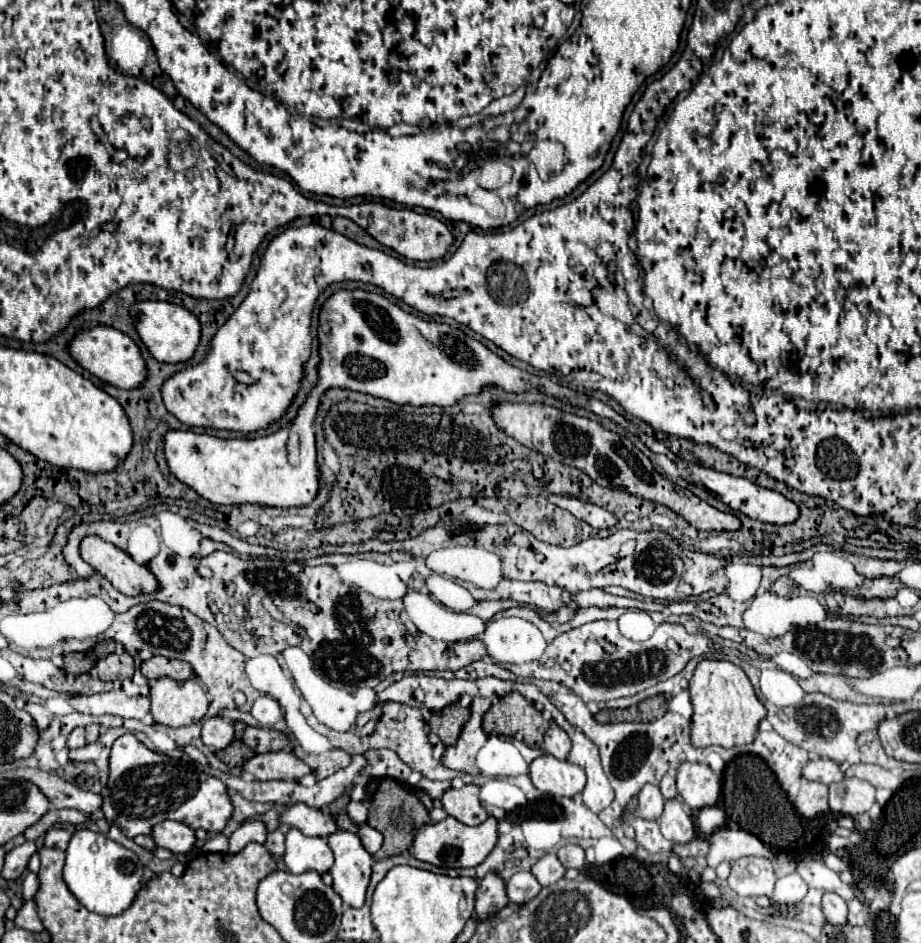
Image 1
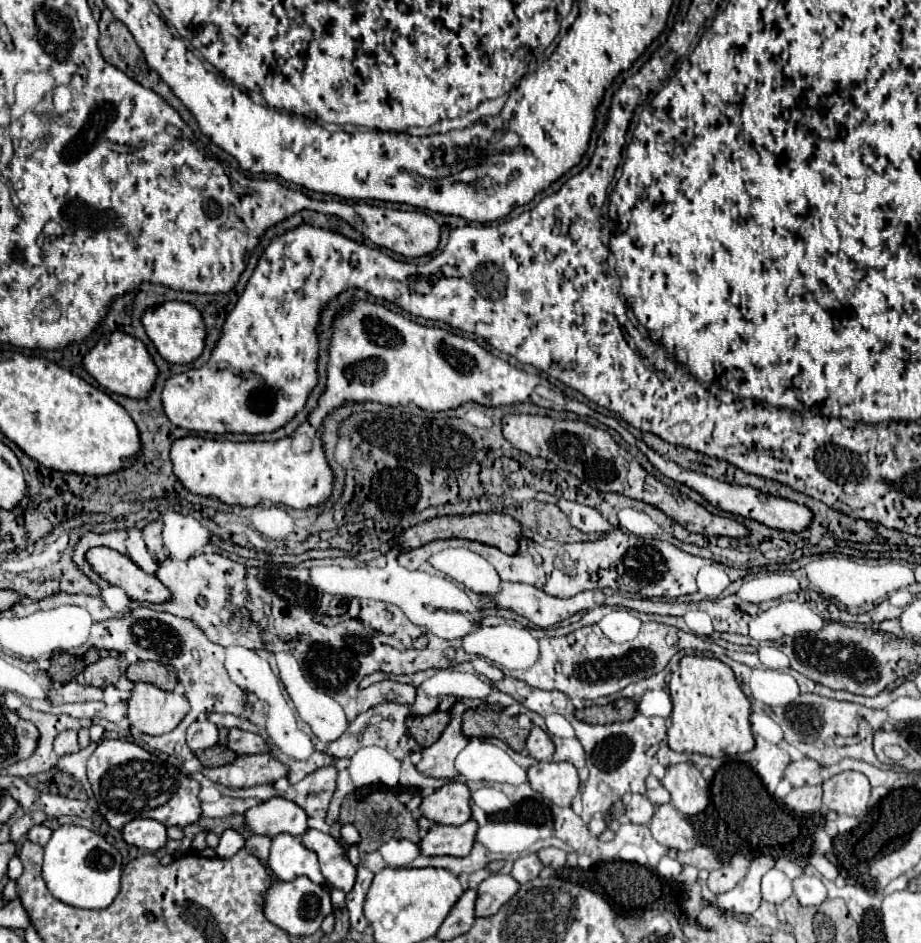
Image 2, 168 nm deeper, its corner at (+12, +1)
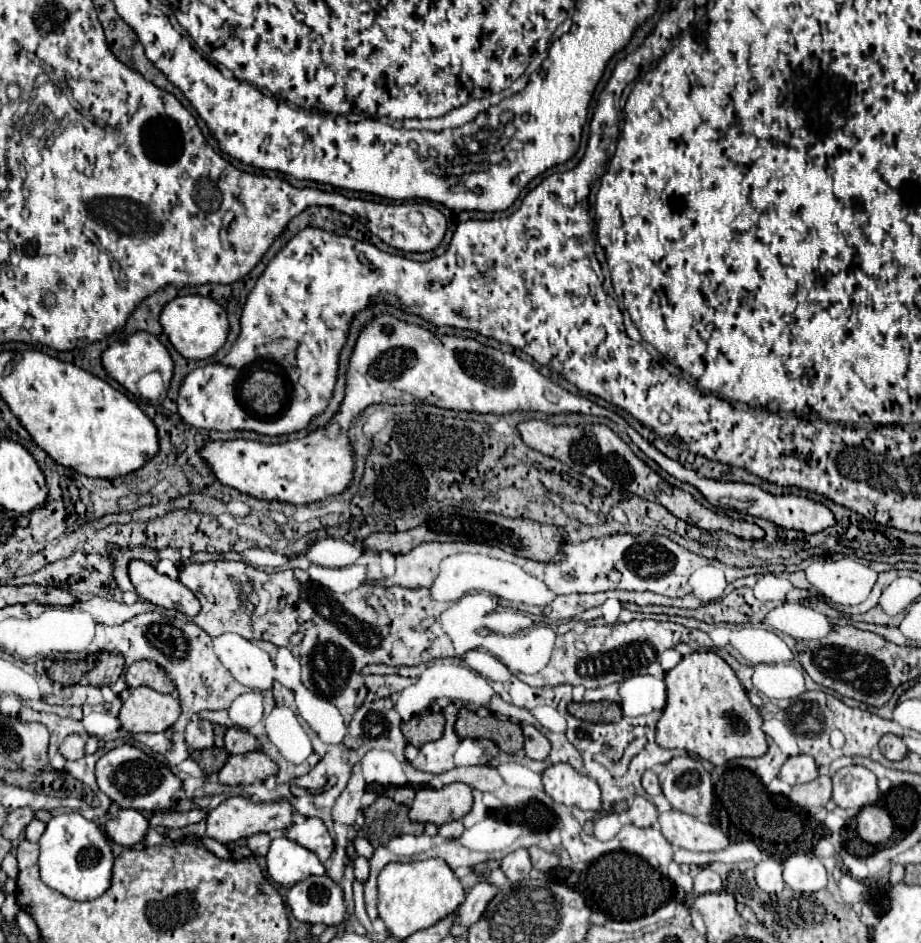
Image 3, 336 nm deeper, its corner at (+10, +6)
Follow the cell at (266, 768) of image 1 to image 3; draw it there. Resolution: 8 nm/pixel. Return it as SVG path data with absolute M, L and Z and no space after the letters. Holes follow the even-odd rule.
M255 750L255 752L231 756L227 764L219 770L219 782L229 786L253 784L277 772L279 772L279 766L263 750Z

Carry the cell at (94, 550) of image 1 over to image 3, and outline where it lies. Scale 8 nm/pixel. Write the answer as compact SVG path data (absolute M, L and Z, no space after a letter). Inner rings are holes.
M131 560L127 572L137 594L147 602L163 608L175 608L187 616L195 616L201 610L201 604L191 590L187 590L179 580L159 574L151 564Z

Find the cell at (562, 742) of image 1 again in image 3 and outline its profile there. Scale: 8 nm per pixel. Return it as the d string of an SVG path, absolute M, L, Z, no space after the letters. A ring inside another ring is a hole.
M523 726L523 734L525 734L525 754L531 760L545 760L551 752L551 744L541 734L541 730L537 730L535 726Z

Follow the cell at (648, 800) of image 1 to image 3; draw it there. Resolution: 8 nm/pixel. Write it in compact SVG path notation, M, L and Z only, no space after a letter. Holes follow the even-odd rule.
M635 796L629 804L629 810L627 810L631 822L639 828L647 828L647 826L653 826L657 822L657 808L651 800L643 798L643 796Z

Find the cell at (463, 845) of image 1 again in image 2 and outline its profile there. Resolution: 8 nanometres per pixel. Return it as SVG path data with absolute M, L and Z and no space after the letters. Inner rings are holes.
M469 819L463 825L433 825L425 839L421 839L419 847L423 855L453 855L465 857L475 841L477 823Z

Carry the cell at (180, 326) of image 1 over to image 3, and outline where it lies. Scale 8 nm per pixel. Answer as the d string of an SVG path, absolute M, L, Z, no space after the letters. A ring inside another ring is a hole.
M189 294L189 296L177 296L175 300L167 302L161 310L159 322L163 326L163 332L167 334L169 342L173 348L189 360L203 360L213 356L225 342L227 338L227 314L225 310L211 298L199 296L199 294Z

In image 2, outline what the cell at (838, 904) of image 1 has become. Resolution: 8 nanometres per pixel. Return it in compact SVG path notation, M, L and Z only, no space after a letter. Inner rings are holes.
M809 871L803 873L801 877L793 879L793 893L797 895L801 905L817 907L827 899L827 889L825 889L821 877L813 875Z

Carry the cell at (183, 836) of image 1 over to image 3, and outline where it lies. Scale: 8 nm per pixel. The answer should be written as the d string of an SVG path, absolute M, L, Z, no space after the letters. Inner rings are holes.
M131 808L119 810L113 818L105 822L105 832L113 842L121 846L133 846L147 836L149 818Z

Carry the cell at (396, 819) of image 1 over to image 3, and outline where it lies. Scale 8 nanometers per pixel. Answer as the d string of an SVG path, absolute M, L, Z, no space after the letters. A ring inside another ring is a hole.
M379 796L367 810L363 810L363 834L371 846L385 846L389 838L399 834L423 834L421 822L409 820L409 808L393 802L389 796Z

